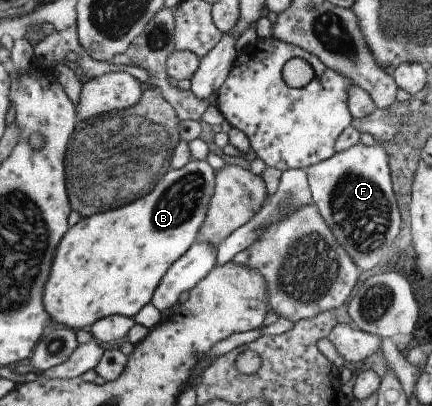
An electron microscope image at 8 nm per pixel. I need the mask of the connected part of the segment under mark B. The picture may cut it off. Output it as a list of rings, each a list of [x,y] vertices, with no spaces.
[[[192,160],[183,168],[170,168],[170,170],[152,186],[152,192],[148,192],[144,198],[138,198],[136,202],[129,203],[127,206],[106,210],[106,212],[98,211],[98,214],[92,214],[92,216],[88,216],[88,218],[82,217],[72,228],[68,228],[66,234],[60,238],[60,242],[58,242],[58,246],[56,246],[54,260],[52,260],[48,280],[46,280],[46,284],[44,284],[44,292],[42,292],[41,297],[42,307],[48,314],[50,320],[74,331],[86,328],[86,326],[90,327],[94,322],[113,315],[123,315],[127,318],[133,318],[143,306],[150,303],[155,287],[162,279],[163,274],[166,273],[166,270],[172,265],[172,262],[175,262],[182,254],[185,254],[186,250],[196,241],[195,238],[201,223],[204,221],[208,202],[213,194],[213,178],[214,172],[205,161]]]

